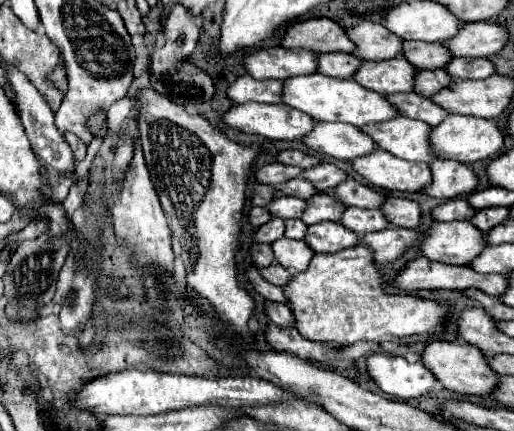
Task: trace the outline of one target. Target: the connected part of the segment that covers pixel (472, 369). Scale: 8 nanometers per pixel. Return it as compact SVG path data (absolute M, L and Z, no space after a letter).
M431 341L421 353L421 363L443 383L447 391L459 395L489 395L497 383L497 373L489 373L489 369L485 369L485 355L477 353L473 345L465 345L463 341Z

